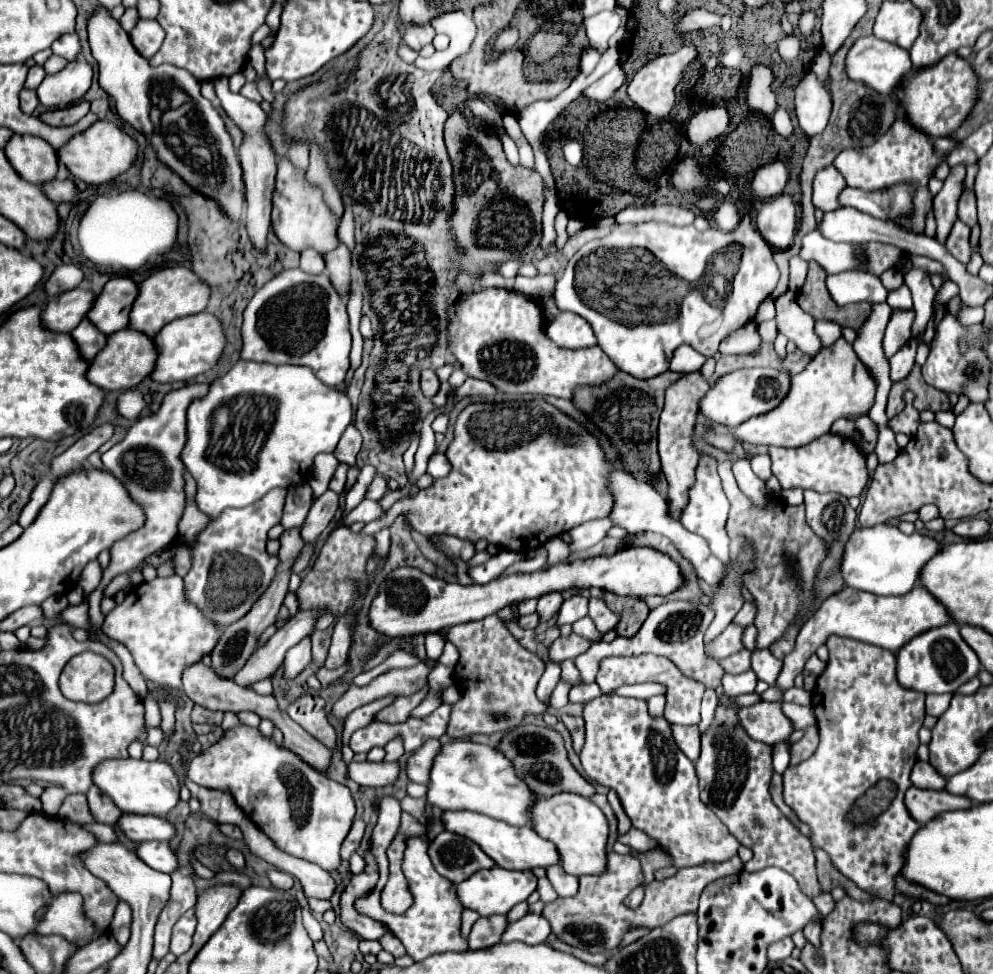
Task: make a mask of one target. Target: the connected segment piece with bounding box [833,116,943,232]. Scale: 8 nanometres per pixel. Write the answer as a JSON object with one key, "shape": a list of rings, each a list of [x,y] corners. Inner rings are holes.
{"shape":[[[899,116],[893,126],[889,128],[889,132],[885,136],[881,136],[881,140],[877,140],[873,146],[867,148],[853,148],[853,150],[843,150],[835,160],[833,166],[837,166],[837,170],[841,172],[841,176],[847,180],[847,186],[851,188],[863,188],[863,190],[883,190],[891,184],[899,184],[899,182],[915,182],[917,184],[917,192],[915,192],[915,212],[911,220],[899,220],[901,226],[905,226],[907,230],[913,232],[923,232],[925,228],[925,214],[933,204],[933,196],[927,190],[927,182],[933,176],[935,168],[943,162],[943,156],[937,156],[933,152],[933,144],[929,140],[927,134],[919,132],[917,128],[913,128],[903,116]]]}

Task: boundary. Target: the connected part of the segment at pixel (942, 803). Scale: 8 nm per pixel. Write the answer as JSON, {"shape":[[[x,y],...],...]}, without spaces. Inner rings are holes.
{"shape":[[[911,786],[905,794],[905,806],[919,824],[935,818],[945,810],[965,810],[971,808],[971,800],[965,796],[955,796],[945,790],[921,790]]]}

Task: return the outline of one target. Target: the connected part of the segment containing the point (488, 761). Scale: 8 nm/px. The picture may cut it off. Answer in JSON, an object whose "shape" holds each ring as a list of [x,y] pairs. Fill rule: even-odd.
{"shape":[[[451,740],[441,746],[437,754],[429,784],[427,802],[441,810],[473,810],[511,826],[529,826],[529,808],[533,804],[533,792],[529,786],[515,776],[513,764],[501,756],[501,752],[487,744],[471,740]]]}

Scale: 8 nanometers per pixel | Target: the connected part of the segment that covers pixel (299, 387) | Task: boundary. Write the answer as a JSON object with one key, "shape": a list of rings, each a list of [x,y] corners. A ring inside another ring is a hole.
{"shape":[[[239,360],[211,384],[205,398],[195,400],[187,410],[187,444],[181,450],[181,460],[197,480],[199,510],[215,518],[225,508],[243,508],[261,500],[273,488],[289,488],[305,482],[315,456],[335,450],[351,416],[353,408],[347,394],[321,384],[311,368]]]}

